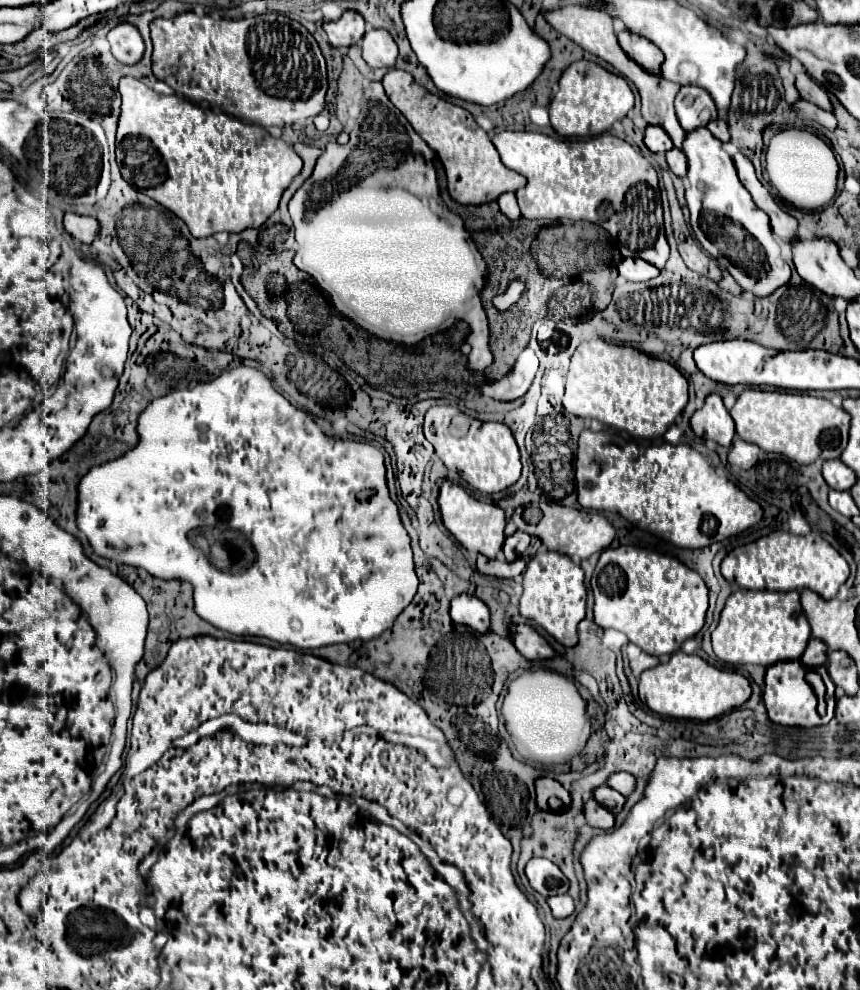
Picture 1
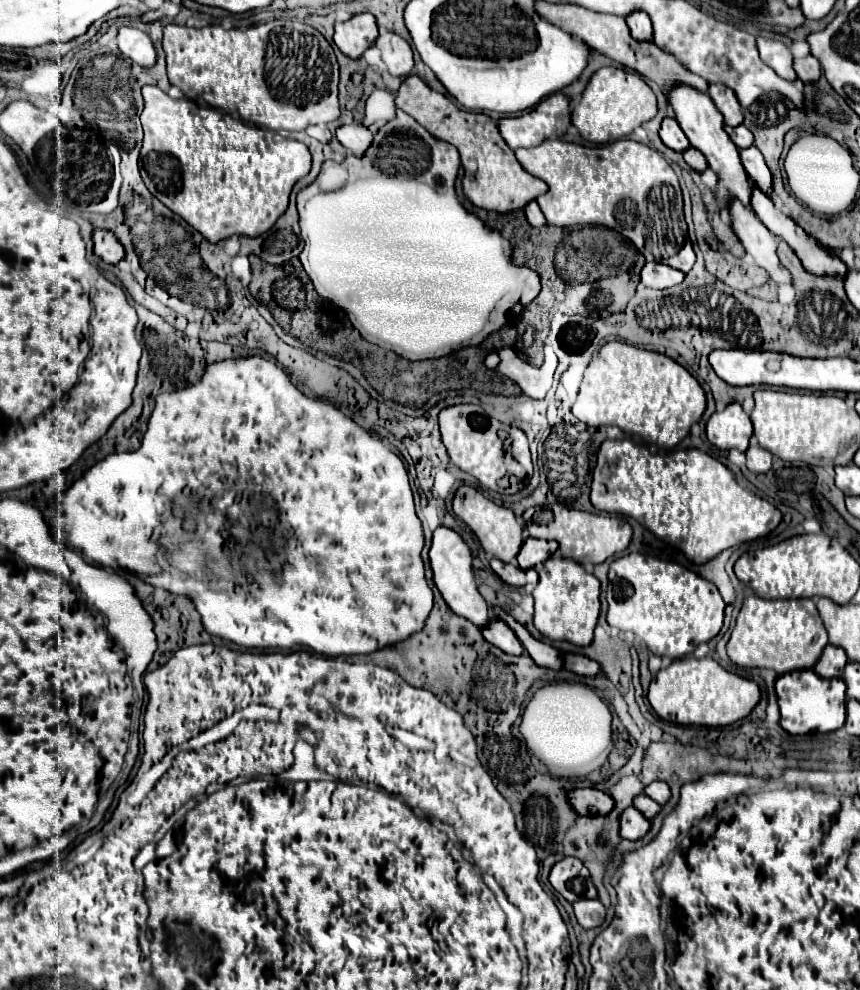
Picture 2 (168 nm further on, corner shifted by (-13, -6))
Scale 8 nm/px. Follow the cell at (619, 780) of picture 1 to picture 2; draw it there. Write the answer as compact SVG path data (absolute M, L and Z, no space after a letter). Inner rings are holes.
M654 781L654 783L650 783L650 785L644 787L644 795L648 795L650 799L654 799L656 803L664 805L670 799L670 789L662 781Z

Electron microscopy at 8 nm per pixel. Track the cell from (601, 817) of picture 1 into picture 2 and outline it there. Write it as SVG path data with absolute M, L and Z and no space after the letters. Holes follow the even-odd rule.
M628 807L622 815L620 815L620 835L624 839L630 839L630 841L636 841L640 837L644 837L644 833L650 829L650 823L648 819L636 811L634 807Z

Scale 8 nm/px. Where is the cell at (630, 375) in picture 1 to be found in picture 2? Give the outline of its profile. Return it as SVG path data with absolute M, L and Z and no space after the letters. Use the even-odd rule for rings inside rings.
M610 341L586 367L572 413L586 425L616 425L624 433L640 435L646 443L674 449L690 433L692 423L702 417L704 409L704 389L682 365L624 341Z

